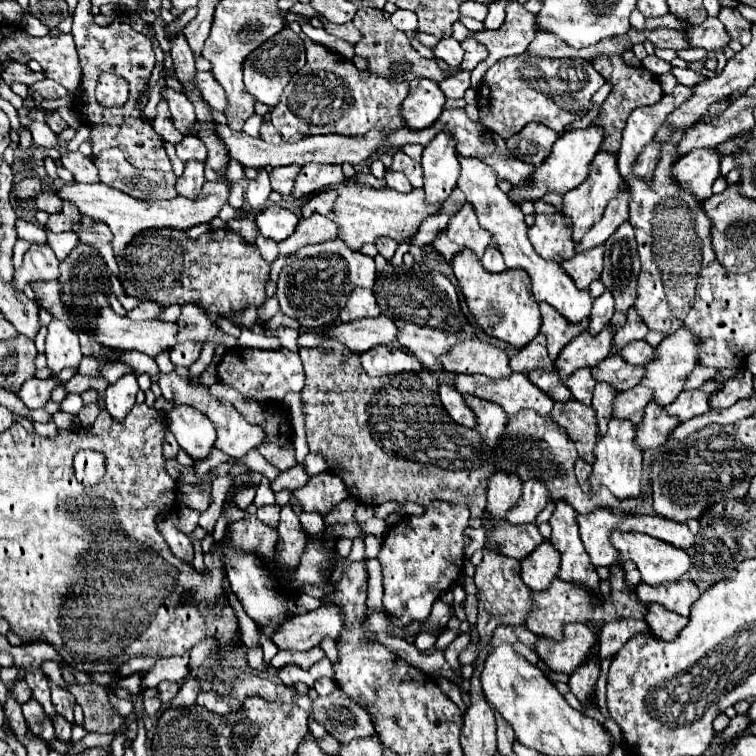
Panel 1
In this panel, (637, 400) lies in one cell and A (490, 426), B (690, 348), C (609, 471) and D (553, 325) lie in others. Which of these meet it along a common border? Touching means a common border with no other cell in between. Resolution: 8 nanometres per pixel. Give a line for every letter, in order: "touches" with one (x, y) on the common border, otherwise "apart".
A: apart
B: touches (649, 388)
C: touches (626, 420)
D: apart

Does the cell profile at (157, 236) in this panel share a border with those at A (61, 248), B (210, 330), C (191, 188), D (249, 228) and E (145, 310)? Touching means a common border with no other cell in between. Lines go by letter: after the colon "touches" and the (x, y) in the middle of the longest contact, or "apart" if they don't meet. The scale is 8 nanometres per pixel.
A: apart
B: touches (198, 305)
C: apart
D: touches (241, 236)
E: touches (154, 301)

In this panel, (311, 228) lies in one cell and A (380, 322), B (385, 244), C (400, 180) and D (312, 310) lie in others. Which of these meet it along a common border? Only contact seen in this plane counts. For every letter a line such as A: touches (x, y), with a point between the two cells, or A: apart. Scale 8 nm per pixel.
A: apart
B: apart
C: apart
D: touches (313, 244)

